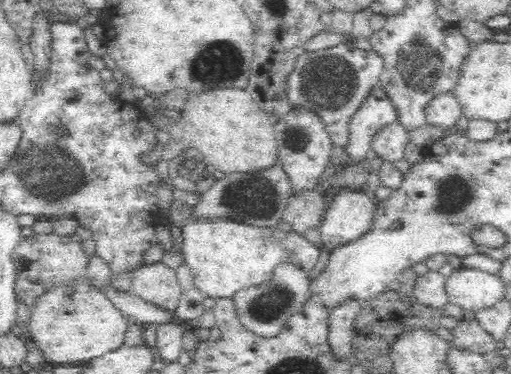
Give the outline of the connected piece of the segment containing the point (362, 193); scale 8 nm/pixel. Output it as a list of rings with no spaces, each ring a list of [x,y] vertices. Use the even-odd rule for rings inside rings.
[[[342,189],[334,194],[318,225],[324,249],[335,250],[361,238],[371,228],[376,212],[376,200],[368,189]]]

